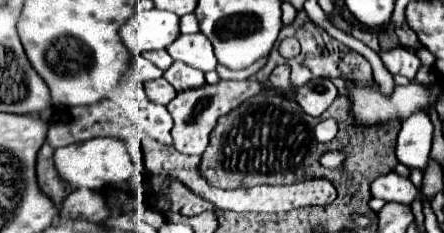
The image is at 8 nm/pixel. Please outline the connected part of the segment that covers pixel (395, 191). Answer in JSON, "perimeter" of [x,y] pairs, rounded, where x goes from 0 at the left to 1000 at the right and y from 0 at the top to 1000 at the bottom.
{"perimeter":[[[887,734],[842,768],[833,811],[838,811],[838,845],[856,845],[865,863],[901,863],[901,871],[919,871],[919,880],[937,845],[946,845],[946,820],[928,794],[928,777],[892,751]]]}

